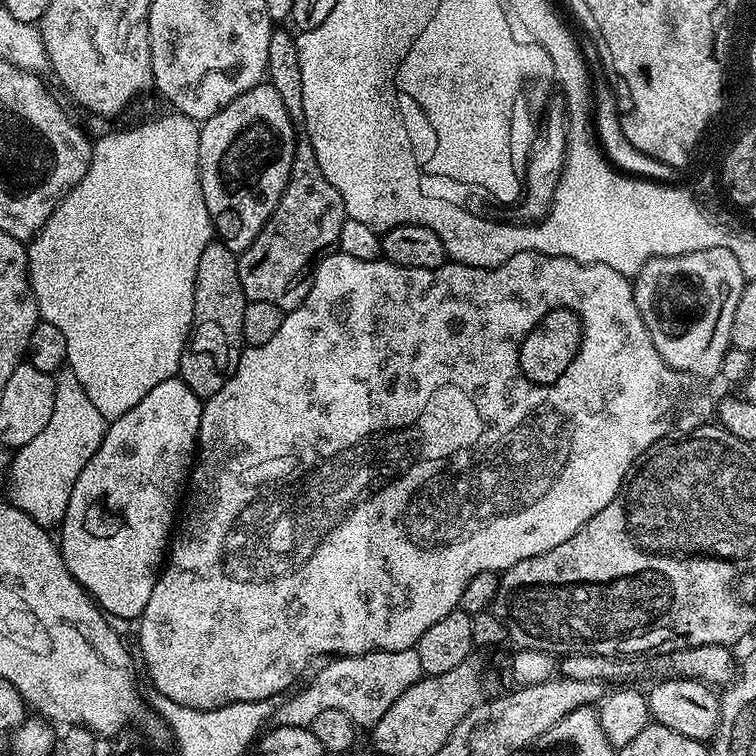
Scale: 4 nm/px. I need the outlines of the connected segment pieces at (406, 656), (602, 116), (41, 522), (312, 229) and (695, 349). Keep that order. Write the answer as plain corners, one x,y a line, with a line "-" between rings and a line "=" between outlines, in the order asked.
415,648
393,652
367,652
361,656
341,656
327,661
328,664
301,692
293,691
284,705
277,707
274,720
277,725
311,726
322,710
343,710
357,726
371,726
422,679
422,662
=
584,32
577,37
577,44
580,46
580,53
583,54
585,63
588,65
588,71
591,74
590,80
593,85
593,105
594,130
597,134
597,141
609,159
613,167
622,172
634,175
638,178
653,179
657,182
670,182
677,176
678,170
670,167
668,163
658,162
657,159
650,158
649,155
642,154
636,146
631,145
630,140
626,138
625,131
621,126
621,113
618,110
618,102
613,90
609,87
610,82
606,76
606,65
600,52
600,45
596,37
591,33
=
67,370
55,373
54,410
50,422
46,422
42,434
26,446
15,449
8,476
12,479
12,489
6,493
7,499
21,508
38,526
55,529
66,514
70,502
70,490
78,482
78,474
86,470
86,462
94,458
104,437
106,421
94,402
82,390
82,382
=
307,138
297,139
296,161
290,172
288,188
282,194
274,214
270,214
266,226
262,226
258,238
254,238
248,249
238,256
238,278
242,282
245,301
274,302
274,306
285,310
297,308
312,288
317,261
339,245
342,222
345,218
342,194
338,194
338,190
330,186
326,174
322,174
322,166
318,166
314,146
=
711,248
677,256
655,256
636,273
632,293
650,330
654,350
658,350
658,354
662,354
664,361
674,370
709,378
708,376
715,377
719,373
722,358
726,358
732,343
730,322
734,318
734,309
738,307
738,298
742,295
745,283
738,258
734,258
734,254
725,248

